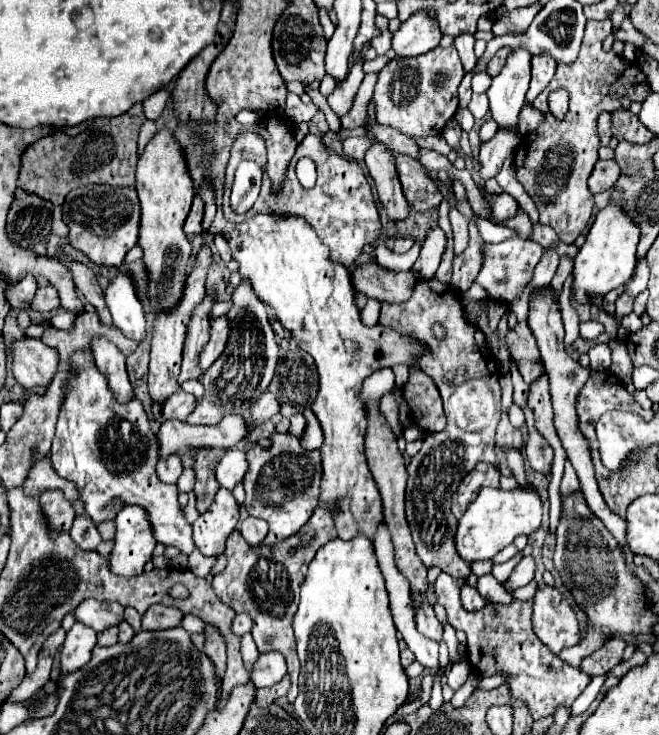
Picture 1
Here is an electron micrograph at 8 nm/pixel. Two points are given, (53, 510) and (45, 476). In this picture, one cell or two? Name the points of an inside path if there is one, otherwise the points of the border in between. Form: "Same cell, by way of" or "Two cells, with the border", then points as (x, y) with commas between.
Two cells, with the border (39, 497), (46, 490), (61, 490), (64, 493), (64, 496), (72, 503), (75, 513)

